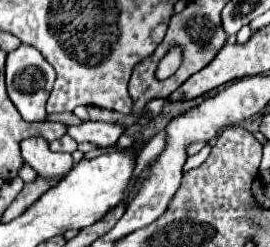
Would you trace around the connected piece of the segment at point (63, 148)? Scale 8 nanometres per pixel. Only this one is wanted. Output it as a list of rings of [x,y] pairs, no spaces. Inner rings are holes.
[[[67,134],[59,140],[59,144],[49,144],[51,146],[51,150],[53,152],[75,152],[77,150],[77,144],[75,144],[75,140],[73,138],[69,138]]]

